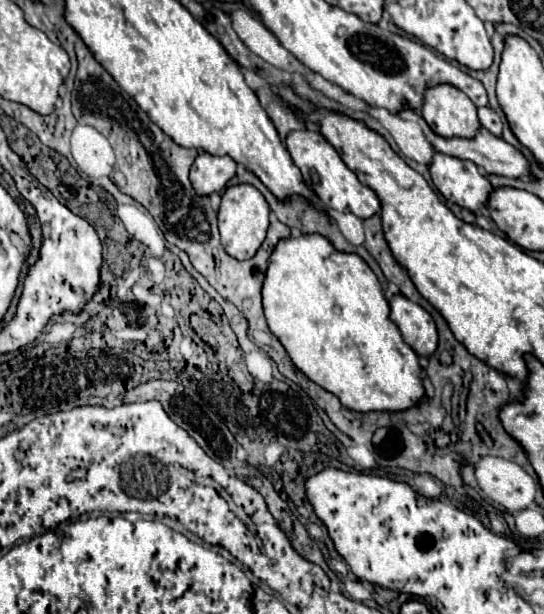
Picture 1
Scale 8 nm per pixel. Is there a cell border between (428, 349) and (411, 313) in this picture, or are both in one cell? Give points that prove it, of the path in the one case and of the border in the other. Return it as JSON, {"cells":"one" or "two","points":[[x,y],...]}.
{"cells":"one","points":[[422,348],[425,330]]}

